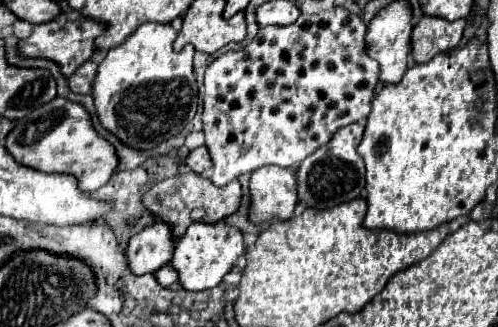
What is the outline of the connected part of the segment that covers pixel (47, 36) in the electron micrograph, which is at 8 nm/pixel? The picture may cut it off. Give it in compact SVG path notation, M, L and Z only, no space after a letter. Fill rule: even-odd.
M51 20L45 24L39 24L33 28L31 36L21 40L17 44L17 52L25 58L47 58L53 60L55 64L59 64L63 76L71 76L77 66L81 66L83 62L87 62L93 54L95 54L95 38L101 36L105 32L105 26L95 22L95 20L81 20L81 22L69 22L63 30L59 30L59 22Z

